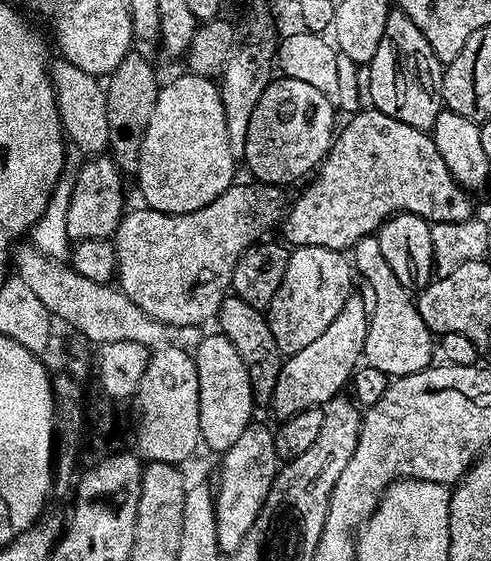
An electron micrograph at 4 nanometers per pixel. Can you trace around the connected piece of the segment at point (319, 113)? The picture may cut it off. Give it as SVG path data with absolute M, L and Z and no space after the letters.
M273 78L250 117L243 162L248 163L256 174L253 176L261 183L288 185L291 179L302 178L311 167L319 168L332 147L337 126L335 114L333 100L305 81Z

